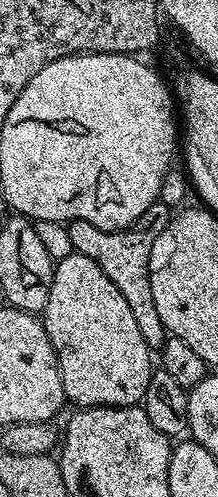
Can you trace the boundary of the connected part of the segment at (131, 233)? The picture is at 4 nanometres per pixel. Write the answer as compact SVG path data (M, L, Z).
M158 199L154 205L147 207L147 211L143 211L143 215L139 215L137 222L127 229L103 231L86 221L68 222L73 252L87 255L87 259L99 263L103 275L107 275L107 279L111 279L111 283L119 287L119 292L122 293L123 299L127 299L127 304L135 315L135 324L138 325L143 339L153 351L160 350L165 344L167 334L163 327L163 319L159 319L159 310L155 308L155 298L151 296L149 274L151 247L155 247L155 239L159 239L163 227L167 227L170 216L170 206L164 205Z

